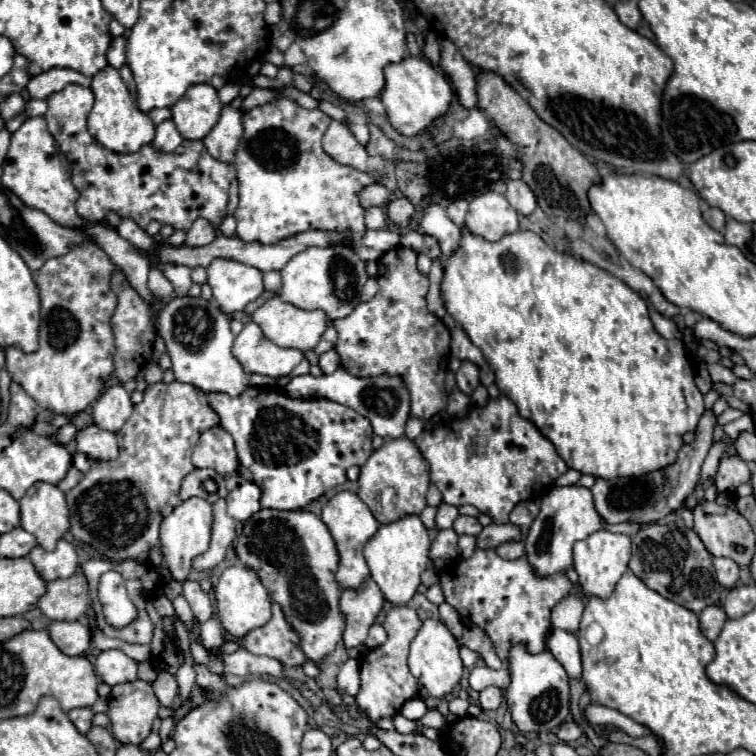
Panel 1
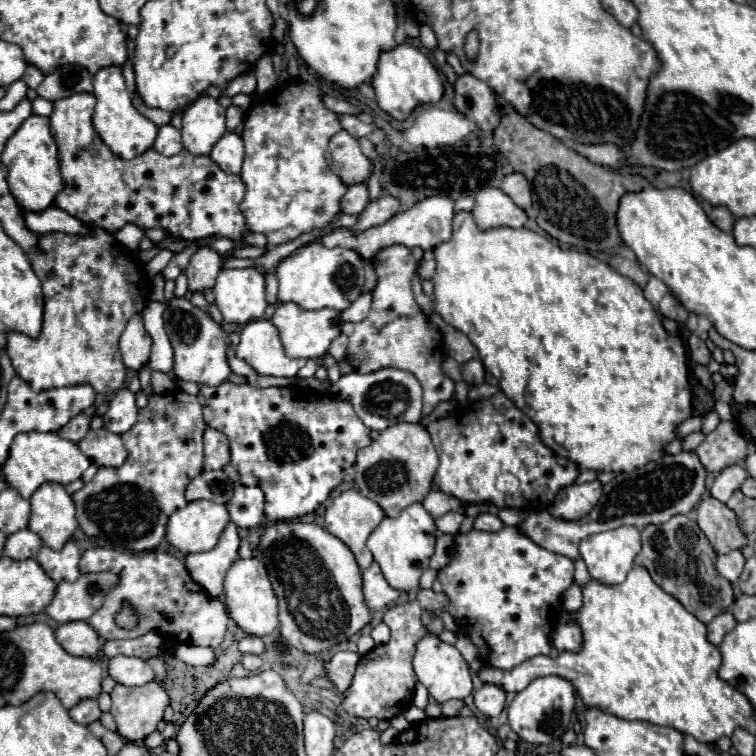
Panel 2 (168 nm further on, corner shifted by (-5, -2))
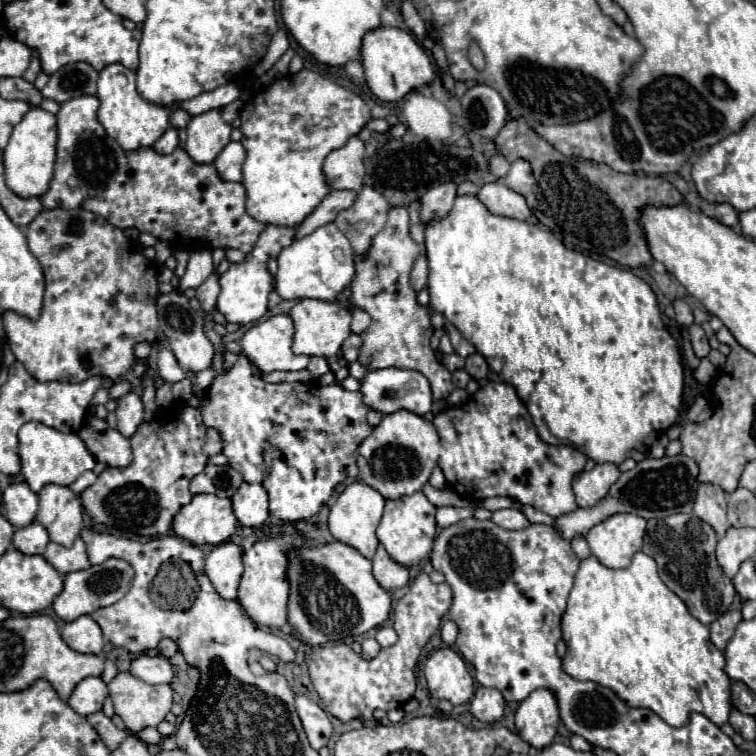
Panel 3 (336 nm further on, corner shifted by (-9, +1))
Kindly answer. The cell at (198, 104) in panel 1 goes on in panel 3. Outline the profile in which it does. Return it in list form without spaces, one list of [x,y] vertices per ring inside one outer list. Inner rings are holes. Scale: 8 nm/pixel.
[[[237,99],[225,107],[205,111],[191,117],[187,125],[185,149],[197,163],[211,163],[219,151],[229,143],[231,121],[239,115],[243,103]]]

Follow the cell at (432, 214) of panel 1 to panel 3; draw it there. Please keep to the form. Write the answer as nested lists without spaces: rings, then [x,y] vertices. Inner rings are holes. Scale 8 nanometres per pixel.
[[[445,183],[445,185],[437,185],[437,187],[429,189],[429,193],[425,193],[425,197],[419,199],[421,223],[429,225],[431,221],[447,217],[447,213],[453,207],[453,201],[457,197],[455,191],[457,191],[457,185],[453,185],[453,183]]]

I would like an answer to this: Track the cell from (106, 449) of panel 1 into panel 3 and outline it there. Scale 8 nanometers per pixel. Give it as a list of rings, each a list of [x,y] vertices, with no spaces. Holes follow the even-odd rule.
[[[87,419],[77,435],[85,441],[85,447],[95,455],[95,459],[109,467],[127,467],[133,459],[129,439],[117,429],[107,427],[105,419]]]

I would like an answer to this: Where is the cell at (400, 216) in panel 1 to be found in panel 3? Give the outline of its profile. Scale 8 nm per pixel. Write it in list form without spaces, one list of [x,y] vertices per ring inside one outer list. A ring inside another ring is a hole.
[[[365,185],[359,191],[357,201],[337,215],[335,225],[345,233],[345,237],[349,237],[349,243],[357,257],[367,255],[371,239],[383,229],[387,221],[389,209],[389,201]]]

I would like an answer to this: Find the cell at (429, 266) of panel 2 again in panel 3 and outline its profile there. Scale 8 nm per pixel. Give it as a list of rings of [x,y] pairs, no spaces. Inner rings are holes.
[[[421,253],[413,265],[411,271],[411,285],[415,291],[421,291],[427,285],[427,275],[429,275],[429,265],[427,265],[427,255]]]

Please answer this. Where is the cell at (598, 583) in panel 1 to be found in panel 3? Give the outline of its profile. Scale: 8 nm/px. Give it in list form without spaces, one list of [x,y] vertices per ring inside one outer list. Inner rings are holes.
[[[619,513],[595,525],[587,533],[587,543],[591,555],[597,557],[605,567],[625,569],[631,565],[631,559],[637,551],[641,551],[645,535],[645,519]]]

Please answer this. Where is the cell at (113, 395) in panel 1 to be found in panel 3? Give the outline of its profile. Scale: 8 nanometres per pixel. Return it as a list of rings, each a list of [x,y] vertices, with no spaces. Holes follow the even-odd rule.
[[[129,391],[127,395],[123,395],[117,401],[117,431],[125,437],[131,437],[135,433],[135,429],[139,427],[139,423],[143,421],[143,403],[141,397],[133,391]]]

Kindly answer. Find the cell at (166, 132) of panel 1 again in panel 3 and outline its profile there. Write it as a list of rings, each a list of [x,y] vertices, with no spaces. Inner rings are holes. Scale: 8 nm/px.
[[[169,127],[163,135],[161,135],[161,139],[153,145],[153,149],[157,151],[157,153],[173,153],[173,149],[179,145],[179,137],[177,137],[177,129],[175,127]]]

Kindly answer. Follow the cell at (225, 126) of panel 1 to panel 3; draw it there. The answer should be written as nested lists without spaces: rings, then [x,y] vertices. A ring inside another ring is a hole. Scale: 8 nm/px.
[[[229,141],[215,159],[219,177],[225,181],[241,181],[243,161],[245,161],[245,147],[237,141]]]

